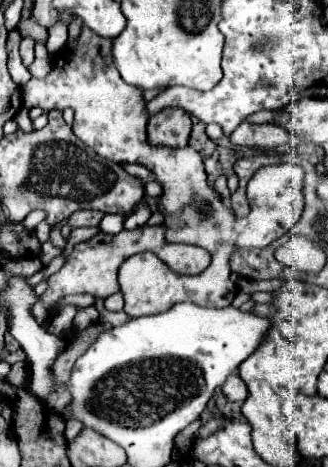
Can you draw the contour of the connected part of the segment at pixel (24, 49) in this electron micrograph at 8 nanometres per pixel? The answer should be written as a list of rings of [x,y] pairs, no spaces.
[[[34,39],[22,41],[22,45],[20,45],[20,55],[22,55],[24,65],[30,65],[30,63],[34,61]]]

